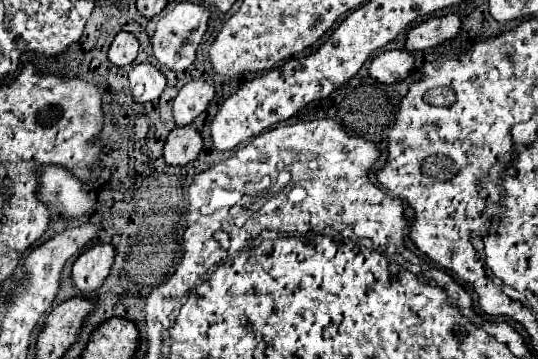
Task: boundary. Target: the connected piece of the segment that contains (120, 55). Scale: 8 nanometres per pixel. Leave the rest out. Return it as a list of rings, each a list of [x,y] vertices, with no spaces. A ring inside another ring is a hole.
[[[121,31],[109,47],[109,61],[117,67],[131,65],[137,57],[137,51],[139,51],[139,41],[135,39],[135,35]]]

